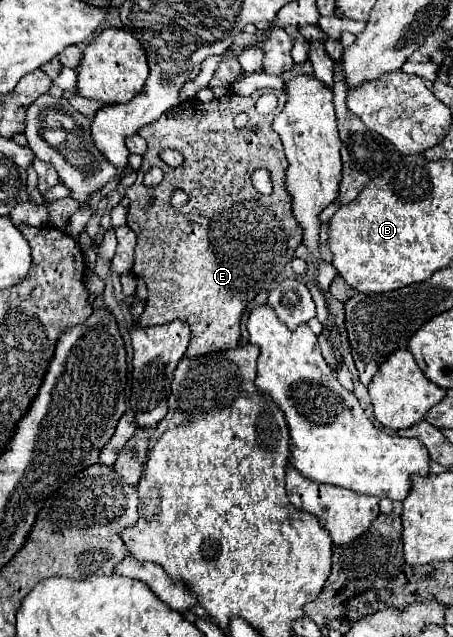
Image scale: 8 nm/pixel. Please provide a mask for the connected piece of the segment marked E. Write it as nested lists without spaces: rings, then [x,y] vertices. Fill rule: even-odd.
[[[257,90],[249,98],[241,98],[235,94],[227,94],[221,98],[215,98],[211,102],[199,102],[199,100],[187,100],[179,106],[167,110],[157,122],[151,122],[143,126],[137,134],[147,140],[147,152],[143,154],[143,166],[137,172],[137,182],[127,190],[127,196],[131,200],[129,214],[127,214],[127,226],[137,236],[135,246],[135,264],[131,268],[133,276],[143,278],[149,290],[147,304],[141,316],[133,322],[137,328],[147,328],[155,324],[165,324],[171,320],[185,320],[191,326],[191,342],[185,352],[187,358],[197,358],[209,352],[229,350],[239,346],[241,336],[241,316],[245,312],[245,306],[261,292],[267,290],[269,284],[281,274],[287,262],[293,260],[295,250],[299,244],[303,244],[303,228],[295,220],[293,206],[291,206],[291,194],[287,194],[285,188],[285,172],[287,172],[287,158],[281,144],[281,138],[271,130],[271,122],[275,114],[261,116],[255,110],[255,102],[261,94],[271,92],[279,98],[277,114],[285,106],[285,92],[283,90]],[[237,114],[249,114],[249,124],[245,128],[235,128],[235,116]],[[253,124],[259,124],[257,132],[251,132]],[[165,148],[177,148],[183,154],[183,164],[179,168],[167,166],[159,154]],[[153,166],[159,166],[165,172],[165,178],[161,184],[147,188],[143,184],[143,176]],[[255,168],[267,168],[271,170],[273,178],[273,194],[263,196],[259,194],[251,184],[251,172]],[[175,188],[181,188],[189,194],[189,202],[183,208],[173,208],[169,204],[171,192]],[[149,198],[155,198],[155,204],[147,208]]]

